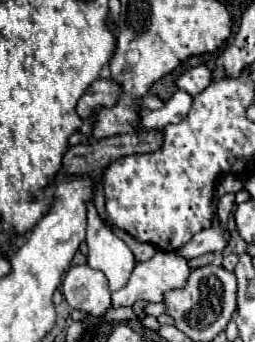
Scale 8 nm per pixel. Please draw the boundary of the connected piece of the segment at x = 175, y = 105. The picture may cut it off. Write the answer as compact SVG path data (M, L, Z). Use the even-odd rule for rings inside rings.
M175 92L159 110L149 110L149 112L141 112L139 114L139 130L147 132L147 130L157 130L157 128L165 128L169 124L177 124L181 122L189 108L191 108L191 96L187 96L187 92Z

